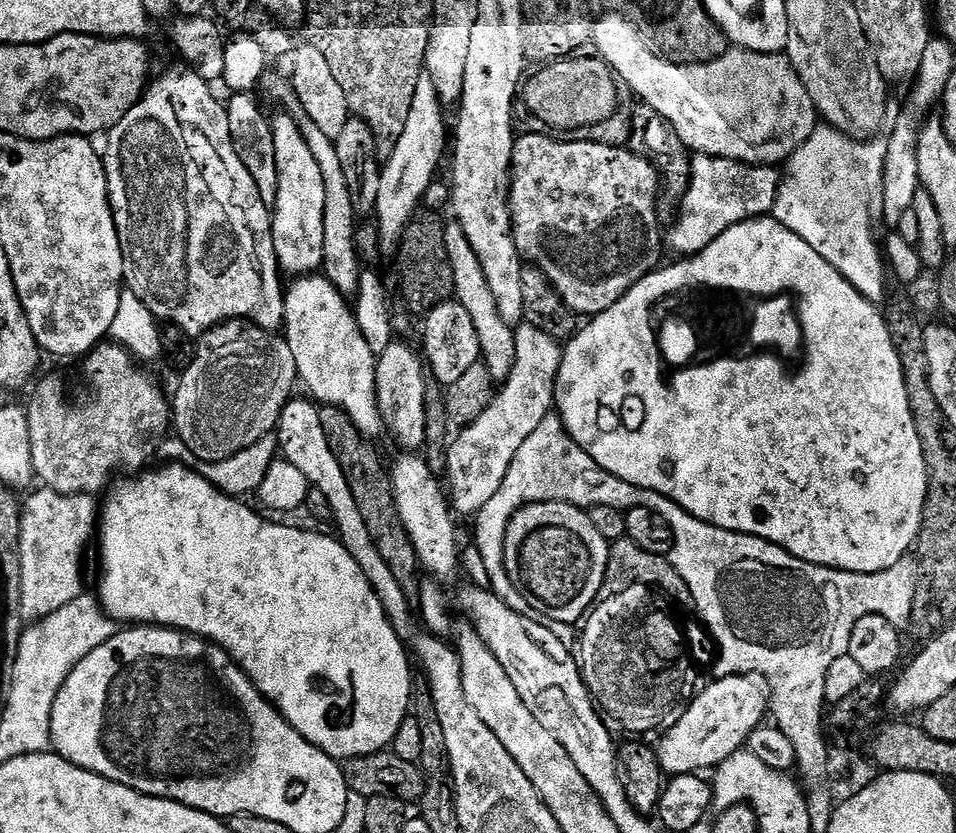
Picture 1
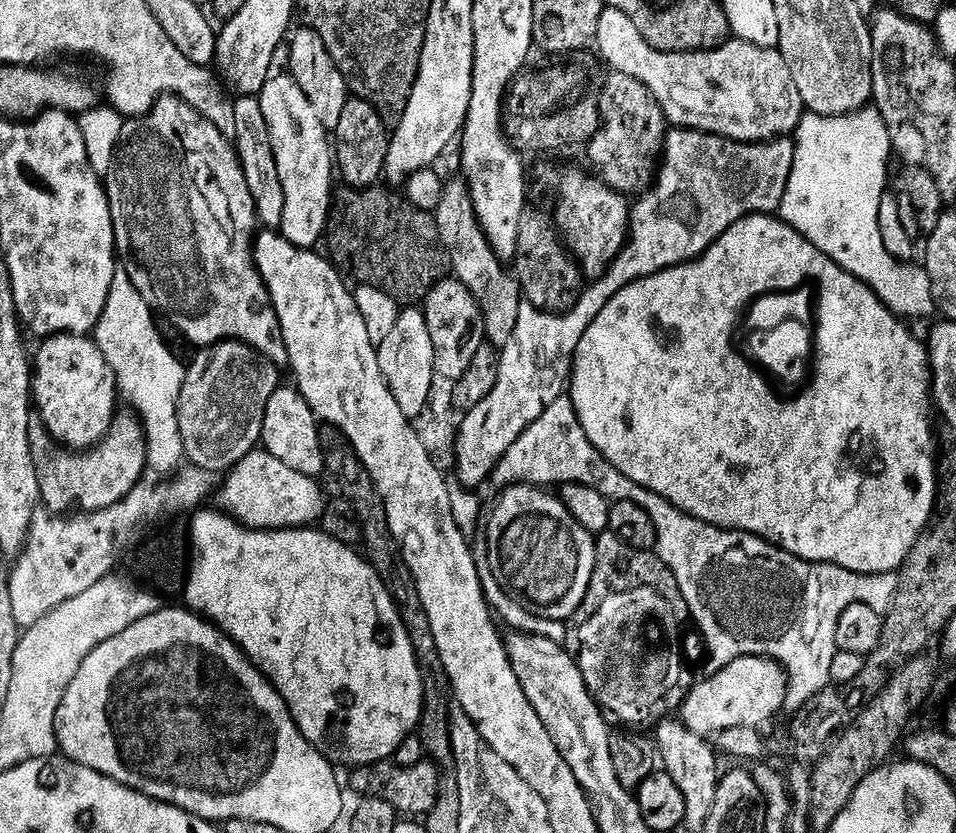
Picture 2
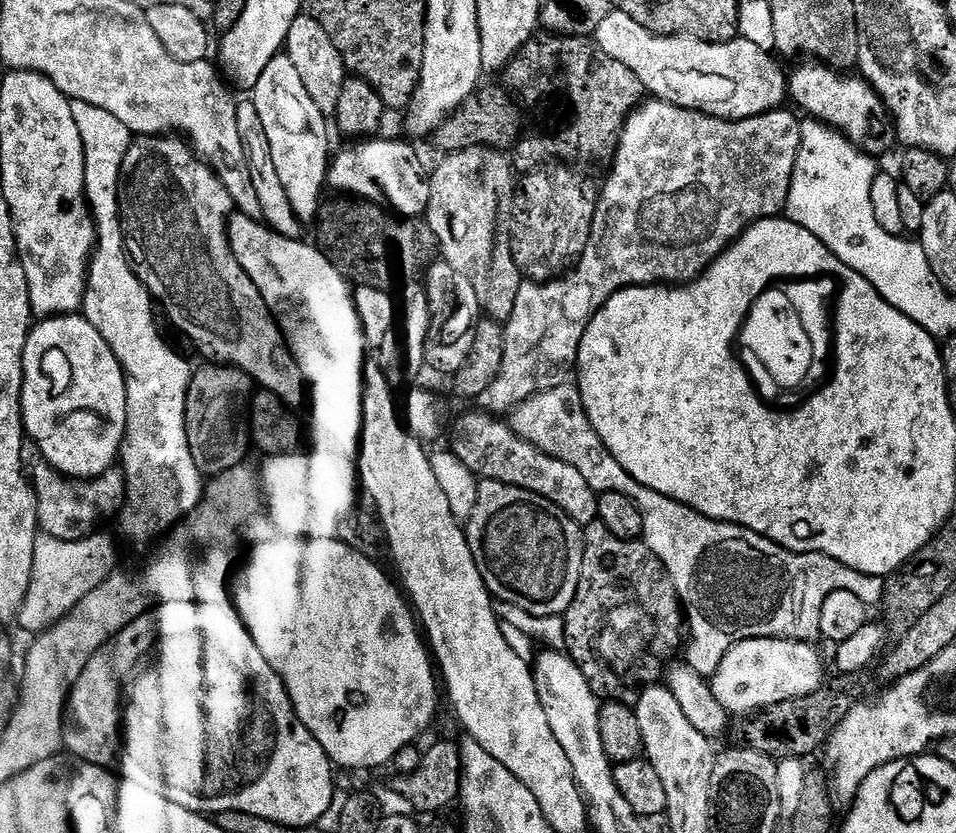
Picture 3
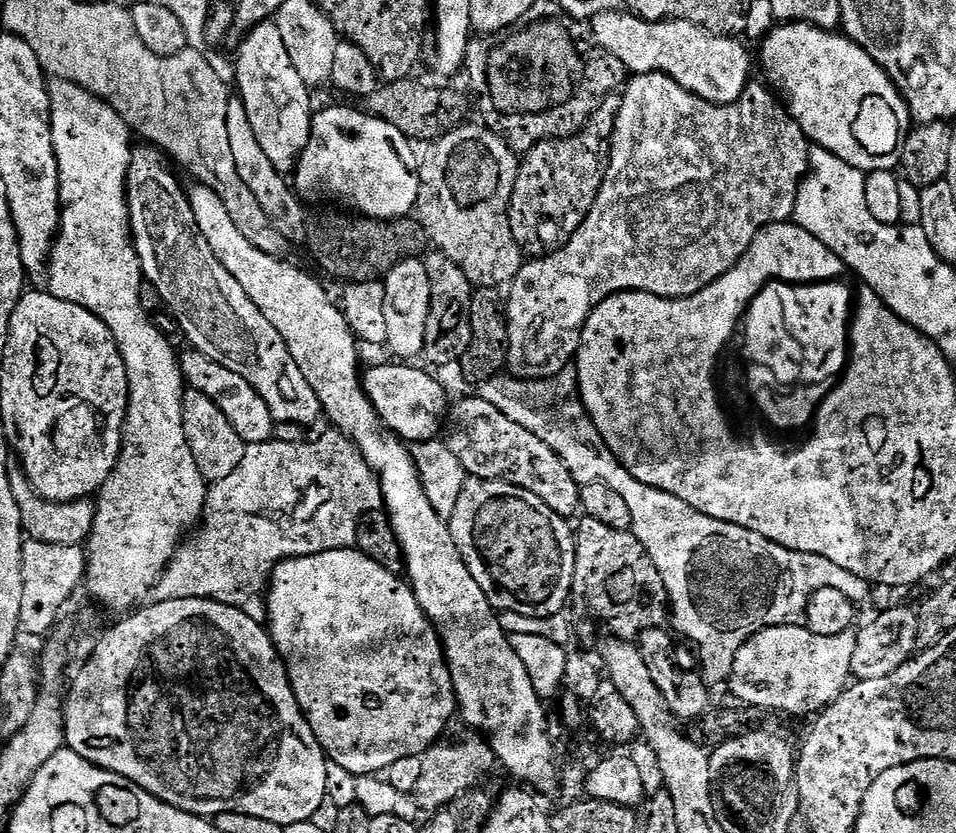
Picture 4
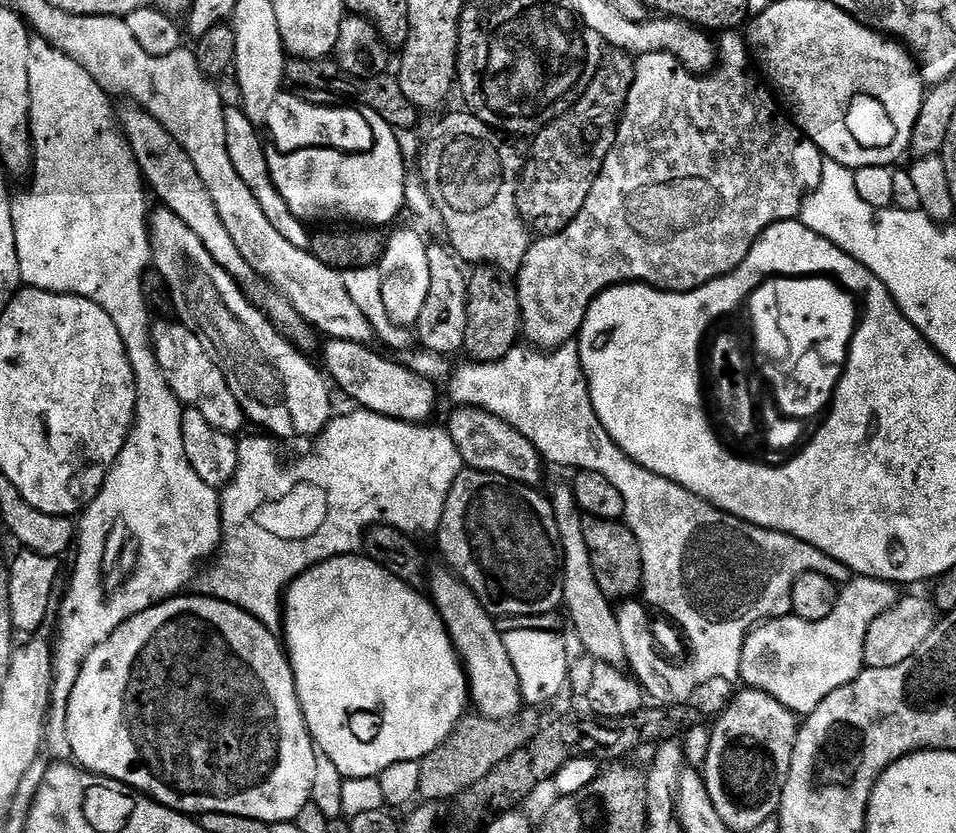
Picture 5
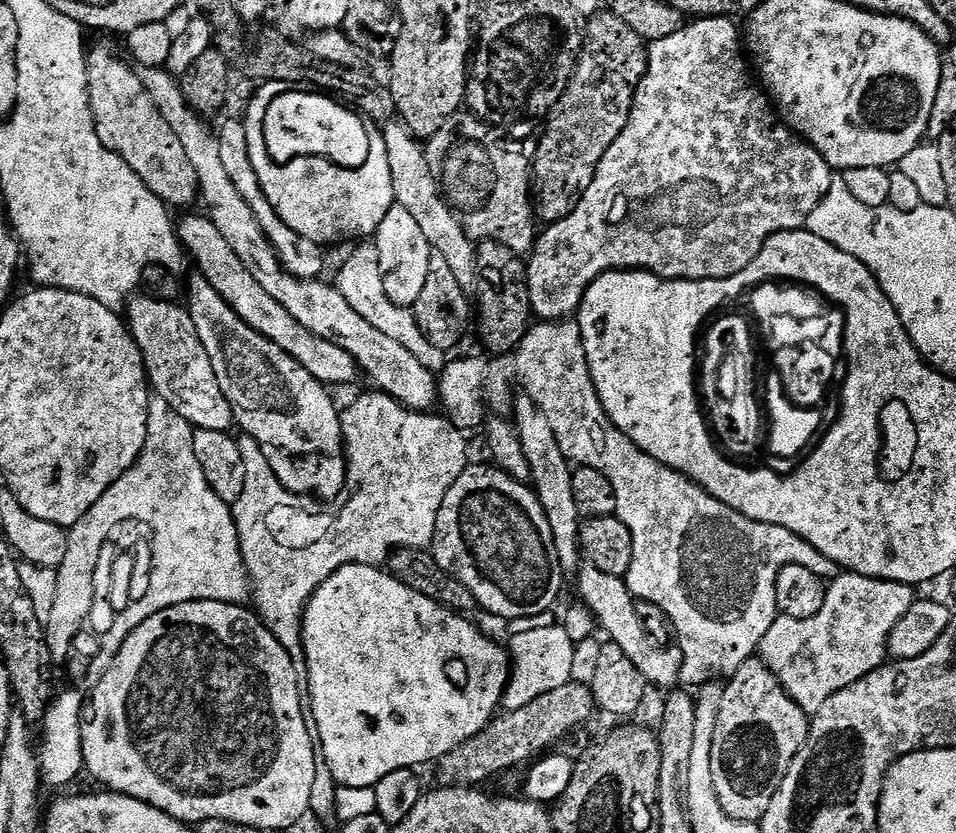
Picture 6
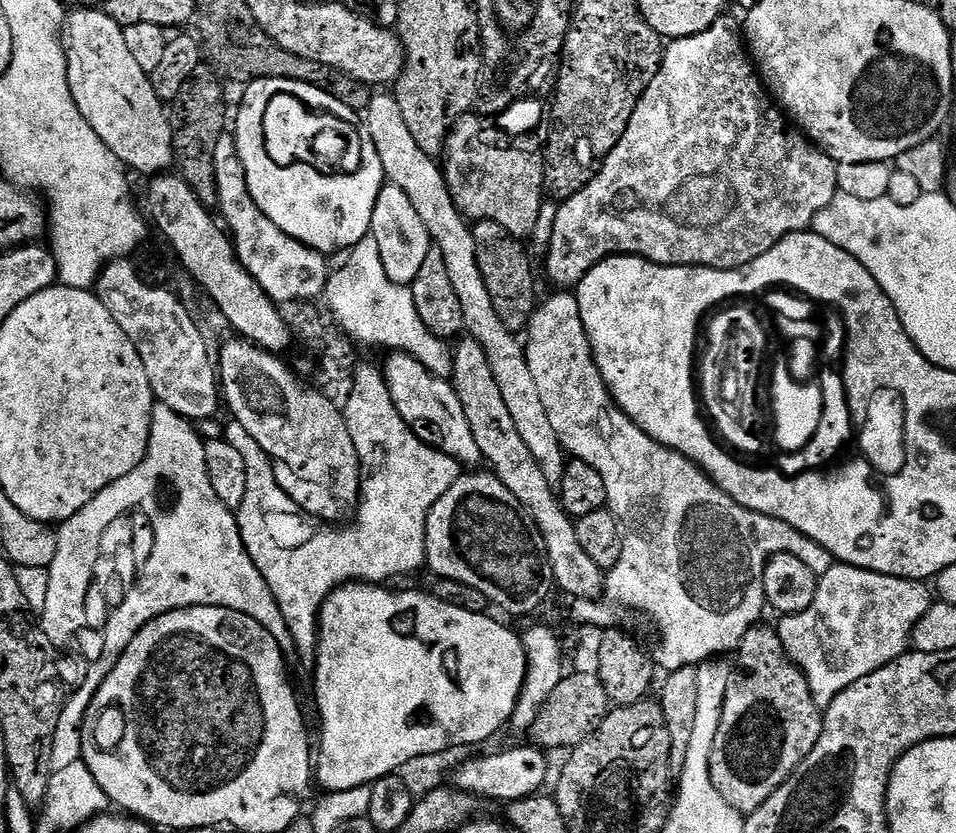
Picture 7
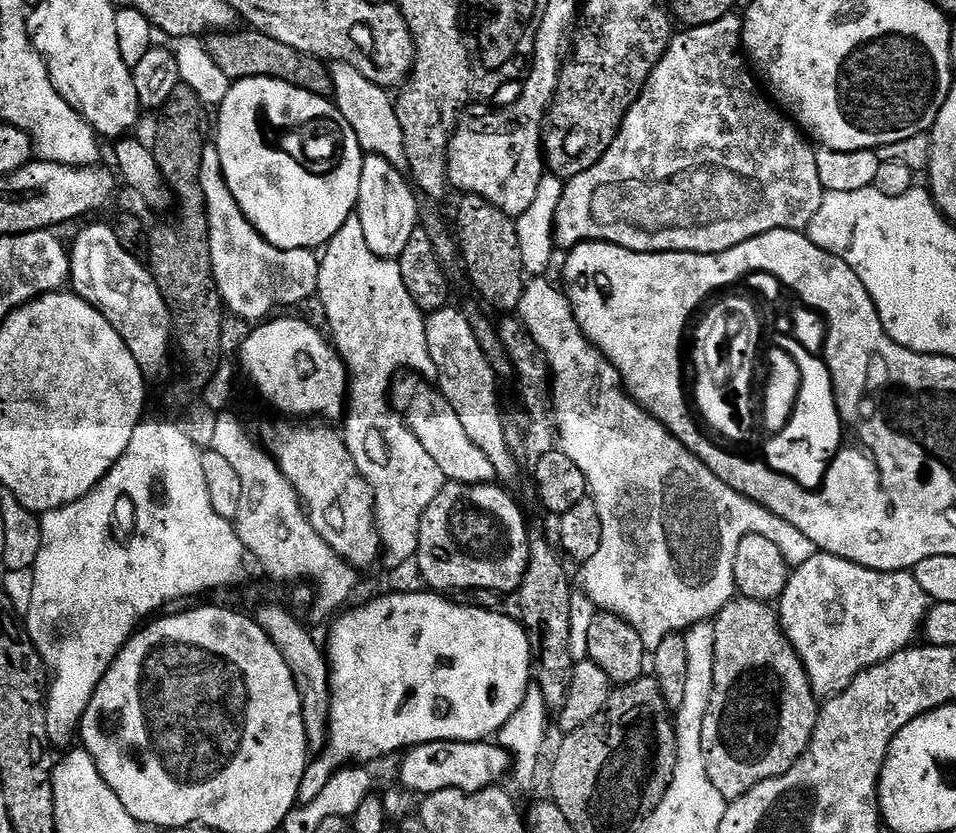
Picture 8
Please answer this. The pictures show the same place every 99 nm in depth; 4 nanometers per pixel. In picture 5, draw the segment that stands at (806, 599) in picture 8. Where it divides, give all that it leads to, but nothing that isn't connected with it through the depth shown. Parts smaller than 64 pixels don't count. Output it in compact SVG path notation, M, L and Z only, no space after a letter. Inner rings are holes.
M848 578L845 581L841 588L835 589L830 614L826 614L826 618L813 624L785 618L767 624L759 632L749 636L743 645L740 662L743 679L748 679L745 681L749 685L767 692L783 708L790 710L798 718L813 716L818 706L822 706L822 702L826 702L834 694L846 690L854 682L858 682L858 678L862 678L862 674L867 671L865 660L869 631L875 627L875 622L892 613L893 609L897 609L906 599L905 593L895 584L879 584L855 578Z

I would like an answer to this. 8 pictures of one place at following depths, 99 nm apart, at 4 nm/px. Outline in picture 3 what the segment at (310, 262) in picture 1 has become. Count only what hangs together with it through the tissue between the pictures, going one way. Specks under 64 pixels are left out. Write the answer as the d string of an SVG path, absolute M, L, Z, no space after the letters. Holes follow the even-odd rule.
M277 54L269 61L255 88L251 90L250 97L251 107L256 108L260 119L259 131L268 143L268 156L276 171L275 183L284 191L284 196L298 219L315 221L330 166L330 151L324 145L325 113L306 94L306 88L298 78L298 70L294 70L287 54Z

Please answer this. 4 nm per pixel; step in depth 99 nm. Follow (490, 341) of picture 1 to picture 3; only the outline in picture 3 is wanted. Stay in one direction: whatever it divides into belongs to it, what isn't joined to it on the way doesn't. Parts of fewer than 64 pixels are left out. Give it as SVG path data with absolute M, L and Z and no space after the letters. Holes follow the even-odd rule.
M471 147L449 152L444 161L433 170L428 180L428 210L426 219L430 230L436 236L438 252L441 257L470 286L474 286L474 294L480 303L481 313L487 319L506 322L514 314L514 298L518 298L518 290L522 283L519 266L514 262L511 243L500 244L500 203L507 201L514 192L514 171L512 161L503 151L495 148Z

